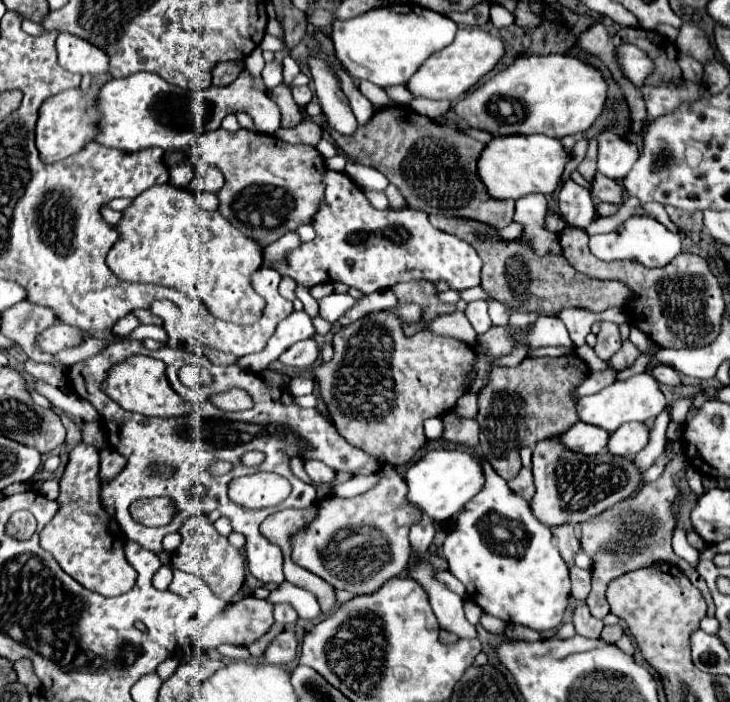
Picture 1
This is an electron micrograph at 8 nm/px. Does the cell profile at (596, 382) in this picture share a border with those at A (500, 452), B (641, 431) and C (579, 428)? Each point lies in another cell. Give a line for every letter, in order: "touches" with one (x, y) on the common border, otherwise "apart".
A: touches (577, 386)
B: apart
C: apart

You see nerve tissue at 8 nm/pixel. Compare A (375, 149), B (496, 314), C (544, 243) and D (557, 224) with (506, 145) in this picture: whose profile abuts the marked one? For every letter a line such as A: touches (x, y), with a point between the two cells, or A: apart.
A: touches (484, 183)
B: apart
C: touches (530, 193)
D: apart

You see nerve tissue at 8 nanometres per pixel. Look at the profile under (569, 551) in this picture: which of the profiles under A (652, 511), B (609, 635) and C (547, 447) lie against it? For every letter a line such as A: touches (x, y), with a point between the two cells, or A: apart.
A: touches (578, 539)
B: apart
C: touches (564, 524)

